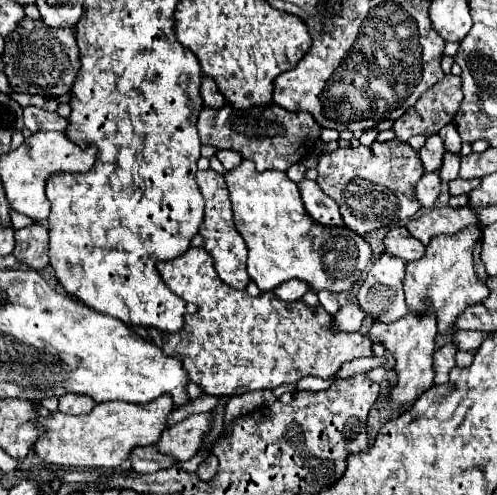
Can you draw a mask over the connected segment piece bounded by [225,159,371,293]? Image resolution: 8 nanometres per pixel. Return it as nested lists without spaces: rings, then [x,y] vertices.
[[[243,159],[235,169],[225,171],[225,183],[231,193],[237,231],[241,233],[249,249],[247,273],[261,291],[273,291],[287,279],[305,279],[313,291],[329,289],[329,291],[341,293],[341,291],[353,289],[353,285],[359,281],[363,273],[361,269],[365,269],[371,261],[371,247],[361,235],[351,233],[351,229],[347,227],[323,227],[311,221],[301,203],[297,185],[283,171],[259,173],[253,161]]]

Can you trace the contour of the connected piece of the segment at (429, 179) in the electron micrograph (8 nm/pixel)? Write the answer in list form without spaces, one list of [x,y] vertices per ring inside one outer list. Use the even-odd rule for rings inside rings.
[[[431,171],[431,173],[423,173],[423,177],[419,179],[417,187],[415,187],[415,193],[417,193],[417,199],[421,201],[423,207],[431,207],[437,199],[441,191],[441,177],[439,177],[439,171]]]

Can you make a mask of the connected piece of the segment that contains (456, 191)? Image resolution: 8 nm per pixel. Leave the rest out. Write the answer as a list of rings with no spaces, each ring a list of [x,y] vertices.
[[[455,179],[455,181],[451,181],[449,183],[449,191],[451,191],[451,195],[463,195],[463,193],[469,193],[471,189],[475,189],[479,185],[479,179]]]

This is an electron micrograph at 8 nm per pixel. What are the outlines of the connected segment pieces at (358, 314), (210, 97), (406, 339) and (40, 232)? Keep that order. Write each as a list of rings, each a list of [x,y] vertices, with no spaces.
[[[349,303],[349,305],[341,307],[339,313],[335,315],[335,327],[343,329],[343,331],[359,331],[365,317],[367,317],[367,313],[357,303]]]
[[[203,75],[203,81],[201,81],[201,97],[203,97],[203,103],[207,107],[213,107],[213,109],[219,109],[225,105],[225,97],[219,93],[215,81],[207,75]]]
[[[425,309],[423,313],[409,311],[405,317],[393,323],[375,321],[369,331],[373,341],[383,343],[383,347],[393,353],[395,357],[395,373],[397,373],[397,387],[391,389],[389,403],[393,411],[399,411],[399,405],[411,405],[421,393],[425,393],[433,385],[433,351],[435,351],[435,335],[437,335],[437,321],[435,311]]]
[[[33,223],[29,227],[15,231],[15,251],[19,263],[25,263],[31,269],[43,269],[49,265],[49,237],[47,229],[41,223]]]

